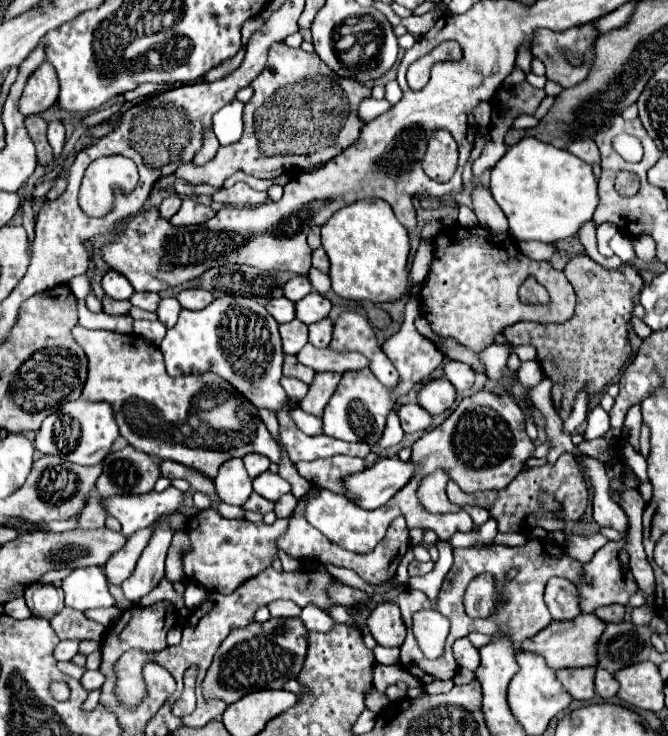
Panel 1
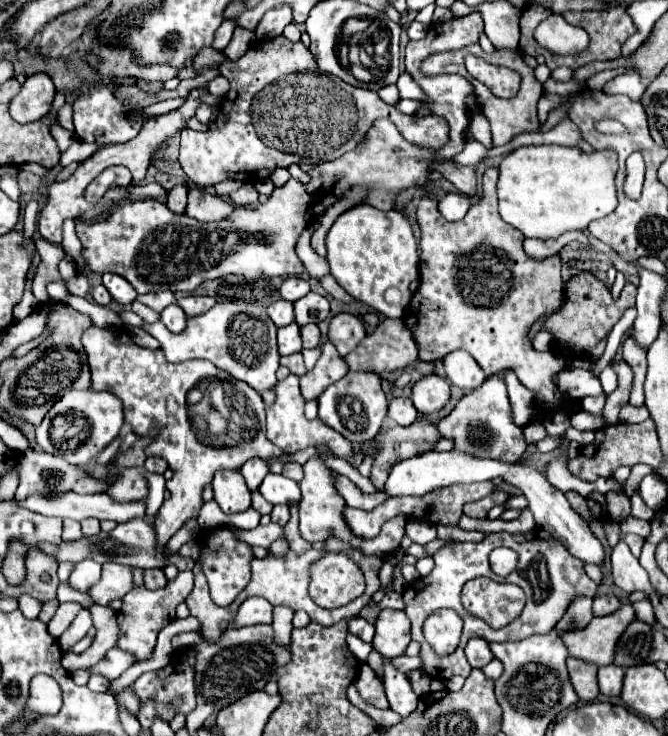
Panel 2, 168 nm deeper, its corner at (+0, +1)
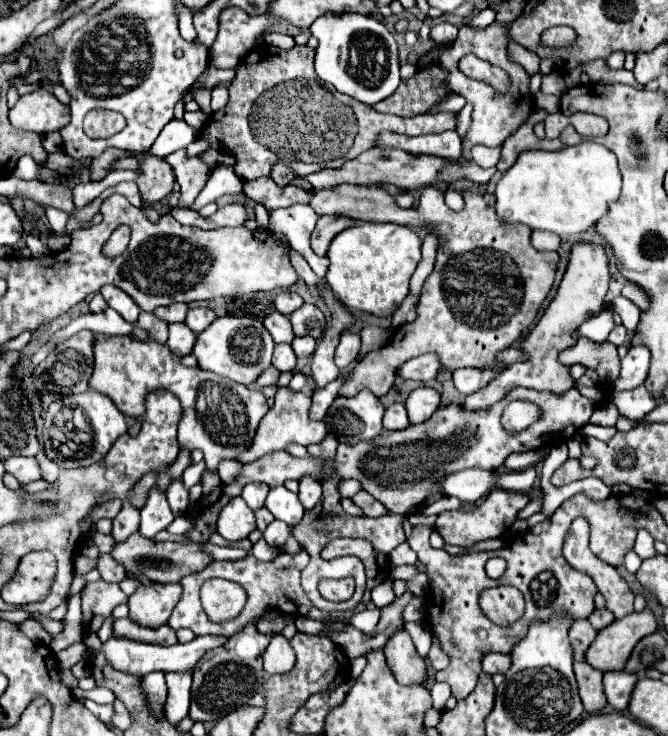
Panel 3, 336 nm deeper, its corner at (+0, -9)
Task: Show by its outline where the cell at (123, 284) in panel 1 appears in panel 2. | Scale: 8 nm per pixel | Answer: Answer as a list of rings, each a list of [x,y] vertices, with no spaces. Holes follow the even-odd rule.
[[[104,273],[102,279],[104,279],[102,281],[104,287],[110,291],[110,295],[112,295],[114,301],[118,301],[122,305],[130,305],[136,299],[138,293],[134,291],[134,287],[124,277],[114,275],[114,273]]]

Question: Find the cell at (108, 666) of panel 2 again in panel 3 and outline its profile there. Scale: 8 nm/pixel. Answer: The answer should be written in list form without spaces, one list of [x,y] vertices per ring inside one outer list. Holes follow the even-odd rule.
[[[88,633],[84,635],[84,643],[88,647],[102,649],[106,659],[112,663],[112,667],[128,671],[132,675],[146,675],[152,671],[186,671],[186,669],[192,669],[198,663],[198,659],[204,655],[204,651],[216,649],[216,647],[224,645],[226,641],[228,641],[228,637],[222,637],[222,635],[204,635],[204,637],[196,637],[192,643],[186,643],[186,645],[174,643],[170,647],[164,647],[164,645],[132,641],[128,637],[116,637],[116,635],[112,635],[106,643],[100,643],[100,639],[96,635],[88,635]]]

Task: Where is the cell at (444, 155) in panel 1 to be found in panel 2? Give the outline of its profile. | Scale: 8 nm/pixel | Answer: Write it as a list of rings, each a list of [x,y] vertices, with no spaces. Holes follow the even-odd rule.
[[[284,35],[268,41],[254,41],[238,61],[226,61],[218,67],[218,71],[230,81],[230,91],[220,101],[222,111],[228,115],[228,123],[222,129],[208,129],[208,131],[184,129],[180,141],[178,161],[184,173],[198,187],[212,187],[224,179],[236,179],[238,175],[252,175],[252,177],[264,175],[278,167],[290,167],[292,163],[334,161],[342,157],[346,151],[354,149],[364,139],[372,123],[382,117],[396,123],[410,143],[428,147],[430,151],[444,147],[450,139],[448,123],[442,117],[428,115],[424,119],[412,119],[412,115],[404,115],[396,111],[392,105],[384,103],[376,91],[358,89],[348,83],[342,83],[338,77],[322,73],[312,53],[302,43],[292,43]]]

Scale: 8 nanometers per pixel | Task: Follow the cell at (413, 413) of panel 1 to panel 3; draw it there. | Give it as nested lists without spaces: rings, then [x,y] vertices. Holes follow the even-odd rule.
[[[394,403],[386,409],[384,413],[384,429],[390,429],[390,431],[398,431],[398,429],[404,429],[408,427],[410,421],[408,421],[408,415],[406,415],[406,409],[402,403]]]

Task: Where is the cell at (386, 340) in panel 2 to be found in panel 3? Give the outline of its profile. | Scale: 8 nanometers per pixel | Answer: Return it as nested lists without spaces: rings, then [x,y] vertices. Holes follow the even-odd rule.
[[[432,353],[432,355],[420,355],[410,359],[408,363],[404,363],[404,367],[400,367],[398,375],[404,379],[414,379],[414,381],[432,381],[436,379],[440,371],[442,371],[440,357]]]

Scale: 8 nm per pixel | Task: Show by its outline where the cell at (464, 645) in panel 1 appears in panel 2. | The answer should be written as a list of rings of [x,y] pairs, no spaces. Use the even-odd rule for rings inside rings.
[[[470,639],[464,647],[464,653],[466,653],[468,663],[472,667],[480,667],[480,669],[494,659],[492,651],[488,649],[488,641],[484,641],[484,639]]]

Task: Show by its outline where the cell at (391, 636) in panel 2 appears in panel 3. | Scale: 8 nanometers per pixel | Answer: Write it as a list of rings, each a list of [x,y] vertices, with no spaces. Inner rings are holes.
[[[406,629],[398,631],[384,647],[388,655],[388,665],[392,667],[396,679],[402,685],[424,685],[428,681],[428,665],[422,659],[406,633]]]

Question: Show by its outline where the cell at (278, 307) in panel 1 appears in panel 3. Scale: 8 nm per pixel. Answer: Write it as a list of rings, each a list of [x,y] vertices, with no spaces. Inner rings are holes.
[[[274,311],[264,319],[264,327],[270,331],[274,343],[292,343],[294,333],[292,333],[292,325],[288,321],[286,315]]]

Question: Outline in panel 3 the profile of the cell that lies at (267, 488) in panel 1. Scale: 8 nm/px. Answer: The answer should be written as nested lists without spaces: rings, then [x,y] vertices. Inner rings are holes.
[[[274,487],[274,489],[270,489],[268,499],[266,499],[266,509],[276,519],[288,523],[290,527],[300,523],[302,515],[304,515],[304,507],[302,507],[298,495],[288,491],[286,487]]]

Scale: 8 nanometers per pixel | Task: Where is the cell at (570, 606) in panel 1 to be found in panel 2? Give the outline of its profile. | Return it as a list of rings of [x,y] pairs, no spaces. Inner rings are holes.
[[[576,597],[564,617],[556,623],[558,631],[570,631],[570,629],[578,629],[578,627],[586,627],[592,621],[592,597]]]

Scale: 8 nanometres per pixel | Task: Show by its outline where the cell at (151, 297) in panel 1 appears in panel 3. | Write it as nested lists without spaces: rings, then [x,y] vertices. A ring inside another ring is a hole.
[[[172,303],[172,305],[166,305],[166,307],[158,307],[154,311],[156,317],[168,321],[168,323],[176,323],[176,321],[184,321],[186,319],[186,313],[188,313],[188,305],[186,303]]]

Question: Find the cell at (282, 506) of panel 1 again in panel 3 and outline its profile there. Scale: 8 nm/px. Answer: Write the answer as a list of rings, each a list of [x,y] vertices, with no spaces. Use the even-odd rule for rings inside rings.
[[[272,521],[268,525],[268,529],[264,531],[264,541],[270,547],[282,547],[288,537],[290,537],[290,527],[286,523],[280,523],[280,521]]]

